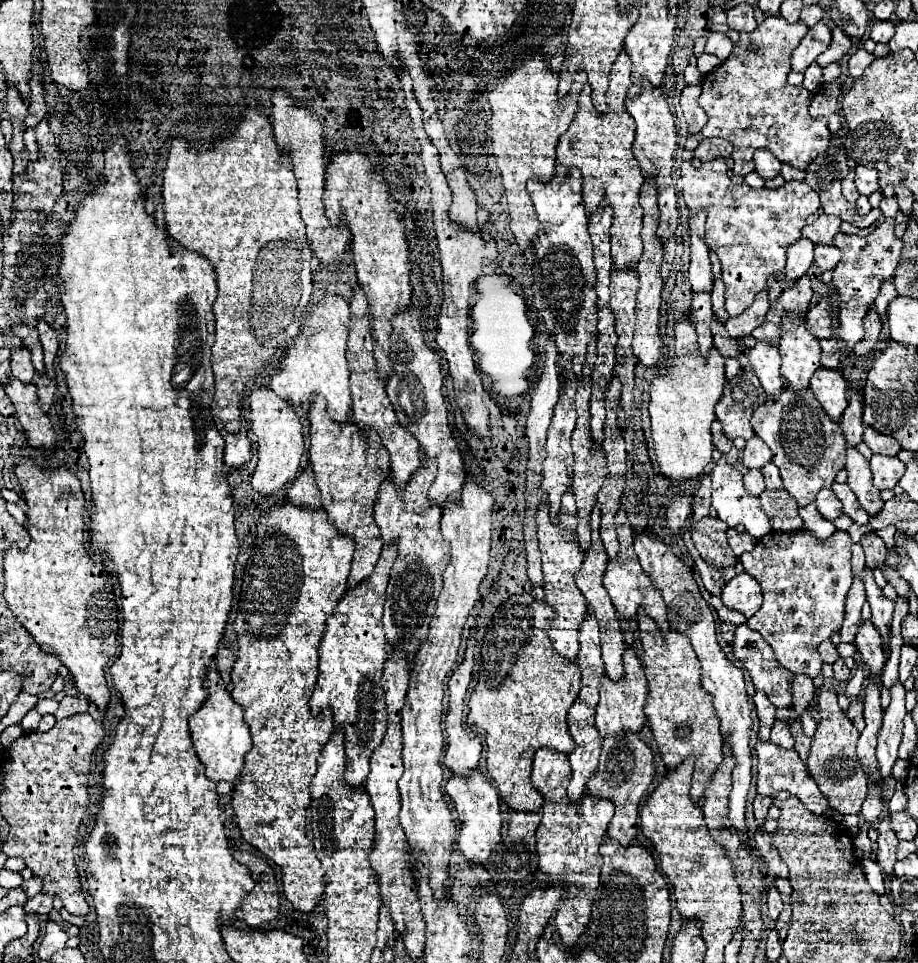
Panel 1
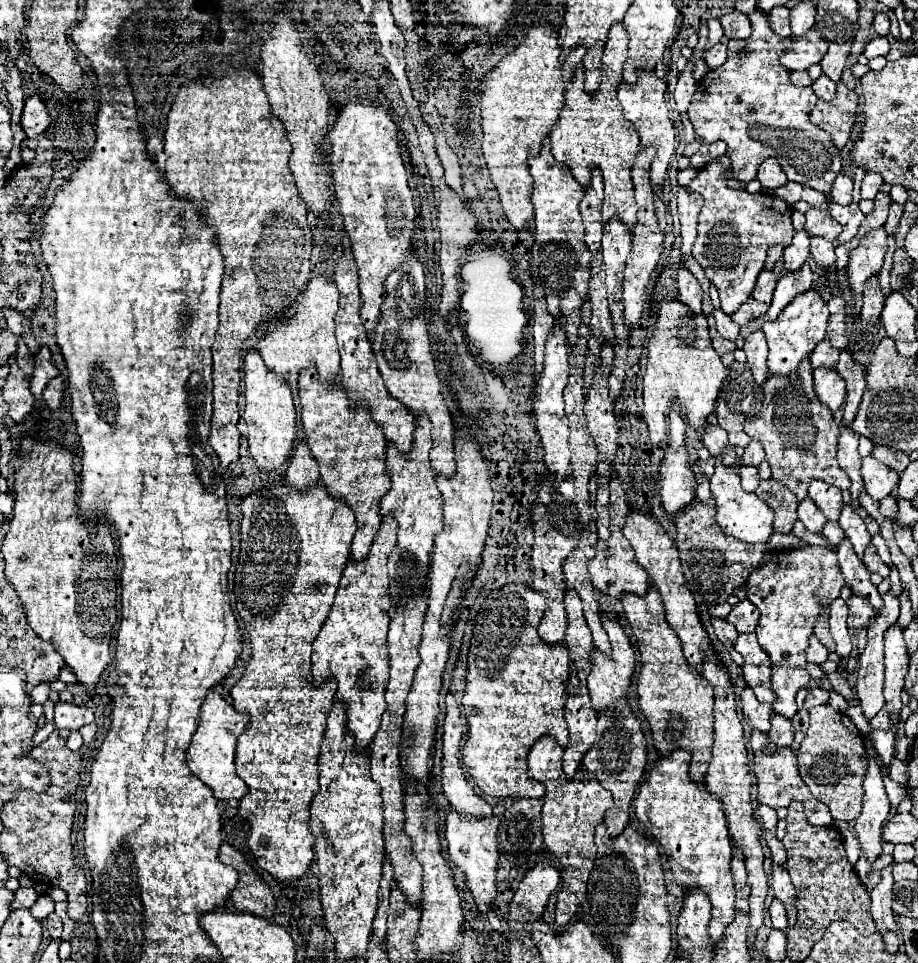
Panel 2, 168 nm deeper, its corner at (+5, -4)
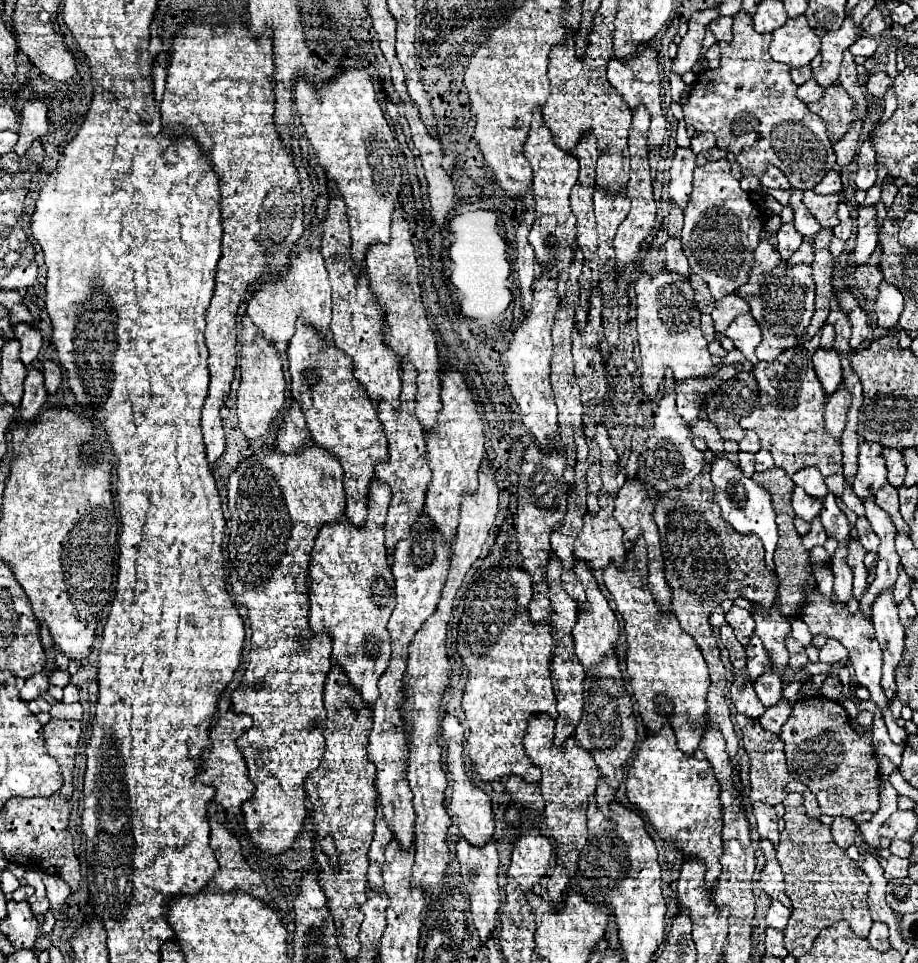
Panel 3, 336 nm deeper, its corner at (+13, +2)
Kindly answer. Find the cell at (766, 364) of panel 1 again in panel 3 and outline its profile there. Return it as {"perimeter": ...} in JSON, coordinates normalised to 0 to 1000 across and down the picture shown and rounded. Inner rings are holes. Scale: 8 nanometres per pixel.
{"perimeter":[[[815,325],[815,327],[804,327],[804,329],[800,329],[800,333],[793,337],[793,342],[789,344],[789,350],[793,350],[797,356],[800,356],[800,360],[804,362],[804,364],[808,364],[810,367],[810,371],[819,377],[819,379],[824,379],[826,377],[826,373],[824,373],[824,369],[821,369],[821,364],[824,364],[824,360],[828,358],[828,340],[826,340],[826,335],[821,333],[821,329]]]}

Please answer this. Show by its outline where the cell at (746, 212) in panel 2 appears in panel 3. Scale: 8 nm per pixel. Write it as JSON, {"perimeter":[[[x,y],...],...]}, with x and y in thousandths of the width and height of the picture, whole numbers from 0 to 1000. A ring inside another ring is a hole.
{"perimeter":[[[793,165],[756,175],[756,196],[745,217],[743,256],[754,283],[760,283],[769,292],[780,313],[802,304],[804,298],[815,292],[832,229],[834,223],[828,219],[826,211],[821,211],[817,202],[806,196],[804,186],[797,184]]]}

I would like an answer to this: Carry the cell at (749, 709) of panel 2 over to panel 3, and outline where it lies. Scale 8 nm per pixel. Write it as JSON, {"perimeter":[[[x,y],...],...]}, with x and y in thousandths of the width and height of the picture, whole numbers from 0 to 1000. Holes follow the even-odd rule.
{"perimeter":[[[804,701],[795,713],[795,726],[804,740],[810,740],[817,747],[826,747],[832,738],[832,732],[828,730],[817,705],[810,701]]]}

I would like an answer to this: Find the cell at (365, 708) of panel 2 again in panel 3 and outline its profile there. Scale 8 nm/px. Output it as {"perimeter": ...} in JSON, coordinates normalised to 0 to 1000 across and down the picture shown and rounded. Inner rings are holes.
{"perimeter":[[[410,495],[401,506],[401,537],[397,545],[388,547],[377,535],[364,539],[349,547],[344,566],[340,570],[340,583],[336,589],[336,620],[338,620],[338,651],[342,657],[355,655],[362,664],[362,686],[373,691],[375,699],[383,711],[392,718],[394,726],[401,732],[407,732],[412,726],[412,705],[423,693],[425,684],[425,657],[420,653],[423,643],[429,632],[429,599],[423,585],[423,572],[418,566],[418,541],[425,524],[427,512],[420,502],[414,502]]]}

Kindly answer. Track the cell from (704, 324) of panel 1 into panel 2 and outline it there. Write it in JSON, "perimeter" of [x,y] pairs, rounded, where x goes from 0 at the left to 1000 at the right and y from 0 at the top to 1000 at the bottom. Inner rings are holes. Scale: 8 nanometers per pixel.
{"perimeter":[[[741,279],[739,281],[739,310],[758,327],[765,325],[765,300],[763,294],[758,292],[758,288],[749,281],[749,279]]]}

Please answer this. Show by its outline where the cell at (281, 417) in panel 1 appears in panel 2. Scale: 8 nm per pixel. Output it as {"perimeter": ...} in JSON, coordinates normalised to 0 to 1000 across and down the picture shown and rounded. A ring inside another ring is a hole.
{"perimeter":[[[272,362],[266,375],[266,431],[264,435],[270,441],[268,456],[270,456],[272,472],[277,475],[283,487],[290,487],[290,489],[305,487],[316,477],[316,470],[320,466],[320,456],[322,456],[320,433],[322,433],[320,418],[318,418],[318,408],[316,408],[314,398],[296,389],[290,383],[283,369],[277,367],[277,362]]]}

